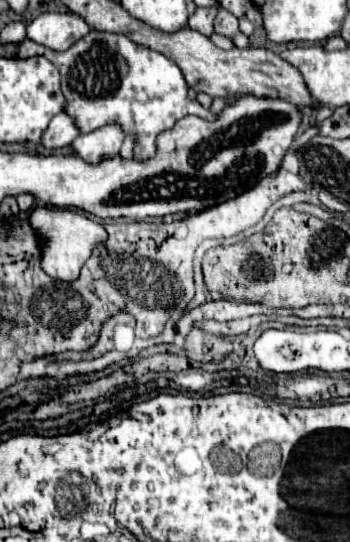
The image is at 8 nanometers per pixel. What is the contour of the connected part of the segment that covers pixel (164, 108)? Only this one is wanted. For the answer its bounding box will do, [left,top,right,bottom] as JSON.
[17,30,215,160]

